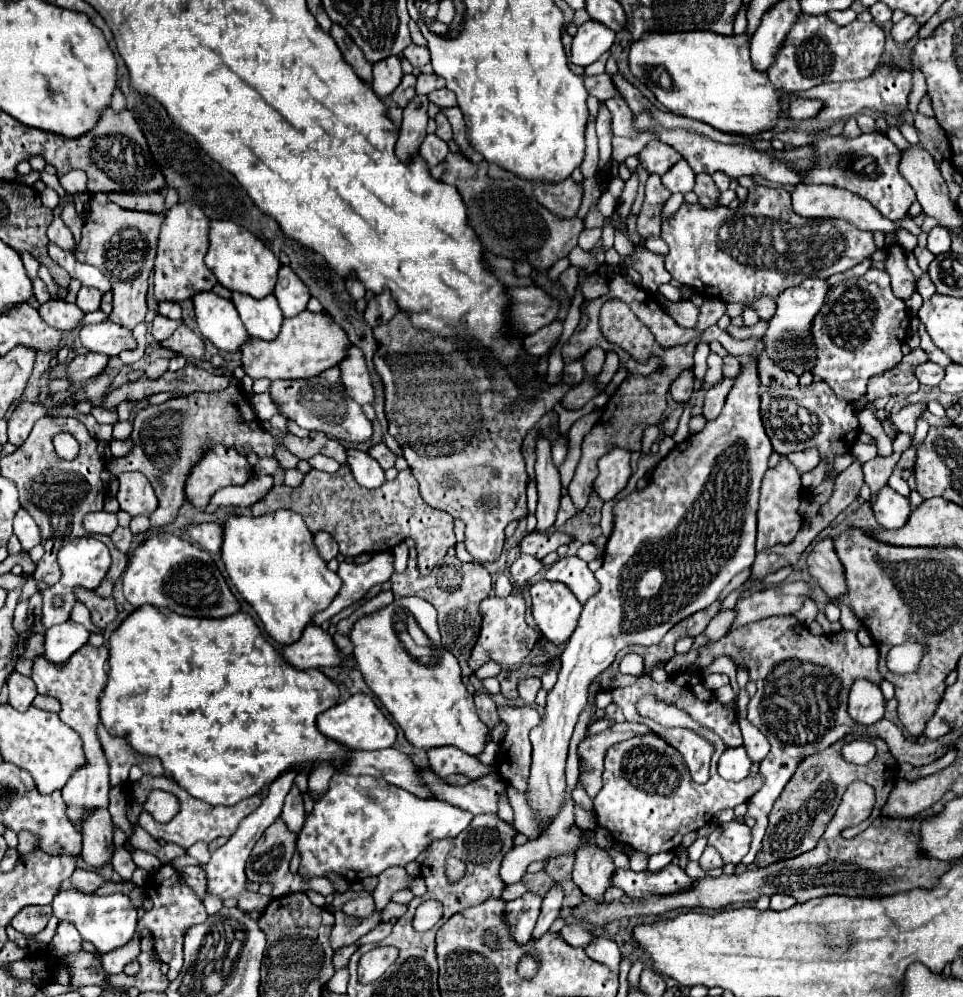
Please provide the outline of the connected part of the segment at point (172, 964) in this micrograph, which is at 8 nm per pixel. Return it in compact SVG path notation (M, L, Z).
M163 865L161 869L153 871L145 883L145 895L153 901L153 909L145 911L145 915L139 919L137 933L143 929L151 931L155 935L155 951L161 957L163 963L169 965L169 981L173 981L183 965L183 931L195 923L205 921L207 911L203 907L203 901L197 897L197 893L185 883L179 871L175 871L169 865Z

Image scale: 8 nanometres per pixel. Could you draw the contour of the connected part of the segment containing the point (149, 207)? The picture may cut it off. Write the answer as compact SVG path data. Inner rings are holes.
M159 191L153 193L107 193L109 201L117 203L123 209L133 209L133 211L163 211L165 207L165 197Z

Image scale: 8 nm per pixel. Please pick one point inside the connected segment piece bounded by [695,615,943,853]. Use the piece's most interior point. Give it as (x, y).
(803, 681)

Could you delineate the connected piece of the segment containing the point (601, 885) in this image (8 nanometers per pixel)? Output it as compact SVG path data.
M581 833L581 847L575 851L573 865L573 881L575 885L595 901L603 901L603 893L611 887L609 877L613 875L613 859L611 855L593 845L587 833Z

